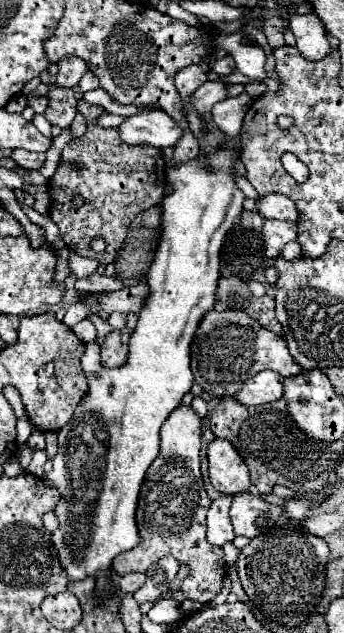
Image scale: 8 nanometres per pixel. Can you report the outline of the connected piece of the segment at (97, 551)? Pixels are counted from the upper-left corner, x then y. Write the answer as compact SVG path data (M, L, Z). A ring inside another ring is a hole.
M247 93L215 103L211 115L227 135L225 145L217 153L167 171L173 193L163 201L161 241L147 273L151 295L131 335L129 361L119 369L107 369L99 361L99 343L87 343L81 365L87 373L89 393L77 407L73 421L57 433L59 451L53 459L53 471L43 475L43 481L61 493L61 503L55 509L59 523L69 523L69 531L57 529L53 533L59 561L73 579L95 577L99 597L109 595L111 561L139 543L135 525L139 487L159 453L161 425L193 385L189 347L199 319L215 305L219 253L245 201L235 183L233 161L249 103ZM205 159L211 169L203 165Z

